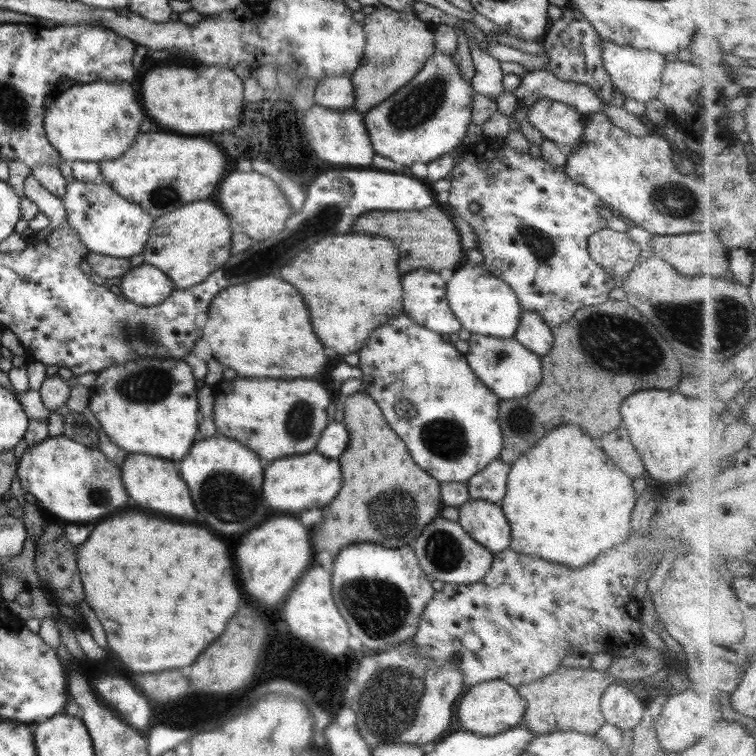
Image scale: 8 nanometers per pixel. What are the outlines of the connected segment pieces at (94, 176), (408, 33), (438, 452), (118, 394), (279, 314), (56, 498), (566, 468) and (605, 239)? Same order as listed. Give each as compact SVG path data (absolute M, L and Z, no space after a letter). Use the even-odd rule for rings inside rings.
M73 161L69 165L74 179L66 184L65 194L61 198L66 224L79 235L81 242L91 252L128 259L142 254L154 217L144 211L140 204L127 202L99 181L98 163Z
M381 3L360 22L364 47L359 62L350 74L354 92L352 108L364 114L382 100L391 96L415 76L424 62L434 53L433 24L421 21L411 12L395 11Z
M401 314L377 328L377 332L371 332L367 344L358 350L357 355L362 372L360 390L376 402L386 423L404 442L413 462L438 483L466 483L492 460L499 458L503 444L503 435L497 424L500 399L474 375L463 358L464 354L457 352L450 342L443 342L439 333L419 326ZM397 401L409 401L414 406L415 417L397 417L393 408Z
M138 358L135 362L114 364L97 372L93 386L89 387L88 408L107 438L125 452L146 454L157 458L180 461L197 439L200 419L197 391L191 367L182 360L165 358Z
M263 276L259 280L251 280L247 284L237 284L223 288L217 296L211 300L211 306L207 310L207 324L203 326L203 342L209 344L211 356L225 364L227 368L235 370L237 376L245 378L311 378L317 374L327 358L323 354L323 346L315 338L309 322L309 312L299 296L299 292L287 284L281 278L275 276Z
M61 434L27 447L16 462L16 475L21 490L31 494L53 521L83 524L95 518L111 518L127 506L129 498L119 480L119 468L109 462L97 447L79 444Z
M557 426L511 464L506 478L506 493L500 504L510 526L509 550L569 568L581 568L599 553L627 540L631 509L636 499L632 478L615 468L601 448L597 448L593 438L581 430L577 426Z
M609 227L594 232L588 239L589 256L612 278L623 281L639 261L639 247L626 232Z

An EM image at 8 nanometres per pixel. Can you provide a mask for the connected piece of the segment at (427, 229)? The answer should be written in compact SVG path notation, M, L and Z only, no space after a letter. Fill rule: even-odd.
M439 206L425 208L421 212L367 212L355 220L353 232L359 234L375 234L391 240L399 250L399 272L411 272L417 268L425 268L431 272L439 272L443 268L457 268L463 248L460 245L458 230L453 226L450 216L444 214Z

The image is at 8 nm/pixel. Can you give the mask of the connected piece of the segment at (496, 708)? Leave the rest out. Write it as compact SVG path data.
M488 680L469 687L467 693L459 700L457 716L463 731L474 732L481 736L493 736L519 725L525 707L525 700L518 695L516 687L502 680Z

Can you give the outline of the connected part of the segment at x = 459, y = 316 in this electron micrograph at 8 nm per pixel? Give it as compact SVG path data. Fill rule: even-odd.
M465 264L461 270L454 270L451 280L445 284L447 305L453 317L459 321L460 328L470 334L497 339L513 338L522 310L519 302L507 284L479 269L480 264Z

